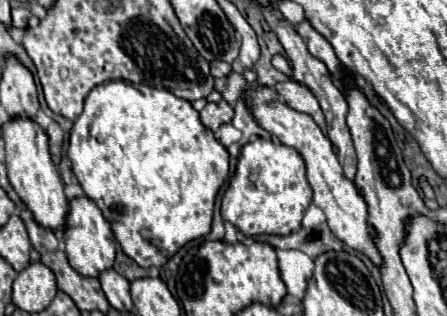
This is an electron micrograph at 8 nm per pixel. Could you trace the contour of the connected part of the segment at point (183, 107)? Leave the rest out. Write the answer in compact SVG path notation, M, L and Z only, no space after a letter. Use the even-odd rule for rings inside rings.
M108 81L108 83L100 83L96 85L86 101L84 101L84 111L78 115L78 119L74 121L74 127L70 131L69 145L66 155L72 161L72 171L78 177L84 195L88 195L92 201L96 201L96 205L100 207L100 211L104 213L106 221L110 223L114 237L118 239L118 243L122 245L122 251L132 257L140 267L162 267L182 245L186 245L192 239L198 237L206 237L210 233L210 225L212 225L212 209L214 209L214 199L218 189L222 187L224 179L228 177L228 151L226 147L222 147L214 133L210 129L206 129L200 123L198 111L192 107L190 101L184 101L180 97L176 97L174 93L166 91L166 89L148 89L148 91L140 91L136 85L128 83L128 81Z

